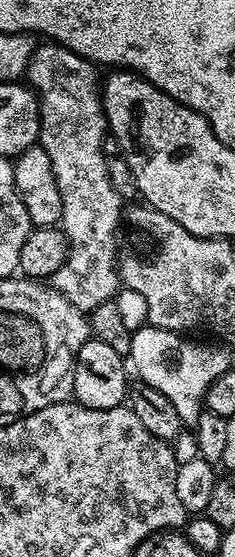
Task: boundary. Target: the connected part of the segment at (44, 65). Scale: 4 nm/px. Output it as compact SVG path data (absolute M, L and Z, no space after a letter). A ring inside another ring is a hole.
M41 43L36 46L29 60L27 84L37 95L41 105L41 136L39 143L51 159L51 171L55 171L55 183L59 183L59 197L63 199L63 215L60 228L65 230L69 240L67 263L55 271L51 279L53 288L82 313L88 314L99 303L114 300L119 289L119 233L117 228L123 225L123 198L115 187L111 187L111 175L107 175L105 162L105 142L107 126L105 123L105 105L101 101L102 78L97 78L98 66L86 61L77 53L65 49L56 43Z

